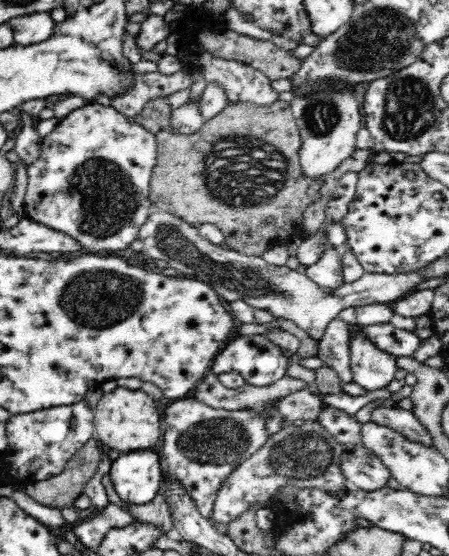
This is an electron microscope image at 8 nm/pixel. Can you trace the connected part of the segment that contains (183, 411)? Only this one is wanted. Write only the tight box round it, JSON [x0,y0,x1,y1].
[160,396,280,535]

